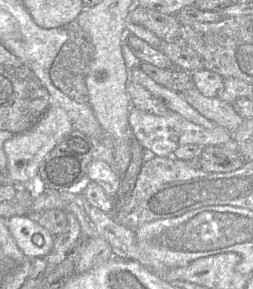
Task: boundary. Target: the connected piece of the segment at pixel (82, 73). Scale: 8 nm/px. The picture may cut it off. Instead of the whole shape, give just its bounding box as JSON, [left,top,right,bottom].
[50,20,94,103]

